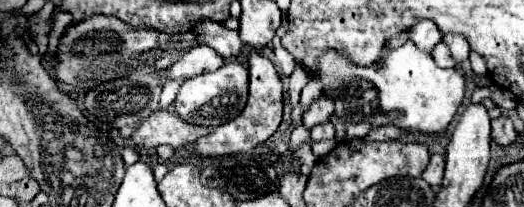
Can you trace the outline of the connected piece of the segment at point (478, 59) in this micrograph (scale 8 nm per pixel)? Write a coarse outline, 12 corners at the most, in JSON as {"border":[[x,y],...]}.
{"border":[[471,51],[469,61],[475,75],[487,75],[485,59]]}

